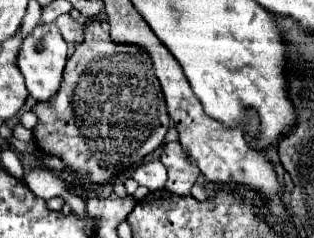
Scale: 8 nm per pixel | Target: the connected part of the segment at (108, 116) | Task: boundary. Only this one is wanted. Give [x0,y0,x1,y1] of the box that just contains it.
[33,20,171,186]

